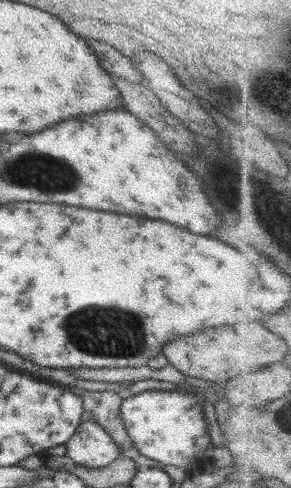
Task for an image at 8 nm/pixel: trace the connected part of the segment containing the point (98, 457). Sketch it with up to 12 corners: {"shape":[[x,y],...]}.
{"shape":[[92,420],[80,423],[64,445],[74,464],[92,469],[121,456]]}

